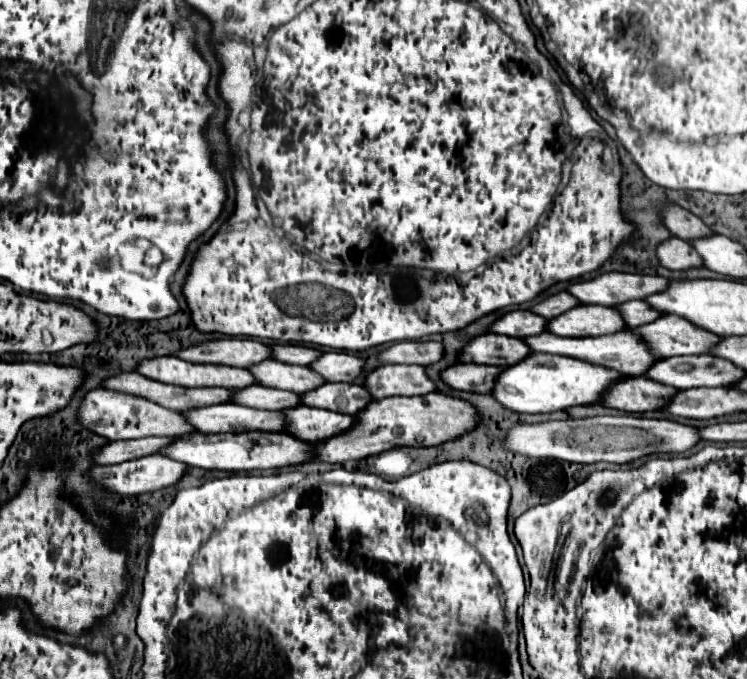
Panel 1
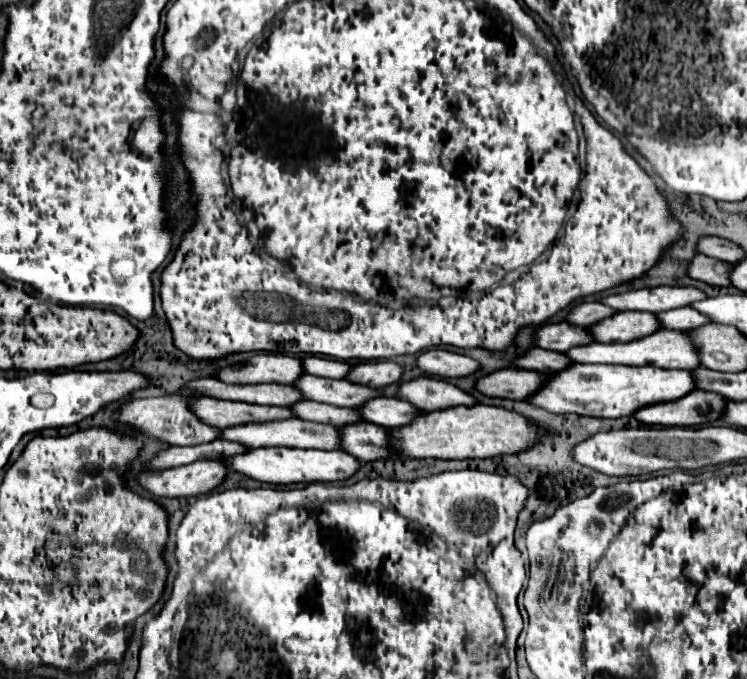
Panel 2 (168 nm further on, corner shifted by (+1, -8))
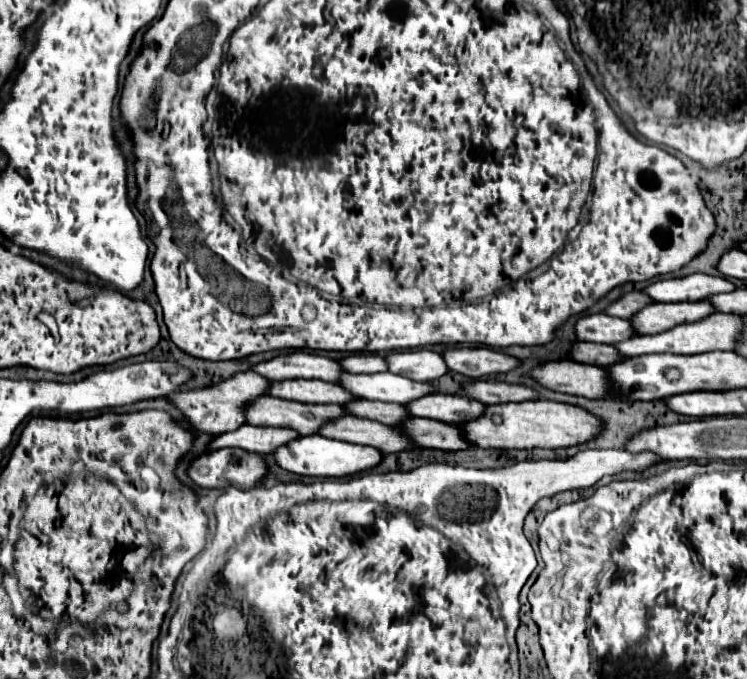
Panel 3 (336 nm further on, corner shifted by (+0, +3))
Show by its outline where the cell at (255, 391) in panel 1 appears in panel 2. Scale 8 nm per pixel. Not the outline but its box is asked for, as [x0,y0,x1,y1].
[288,400,360,426]

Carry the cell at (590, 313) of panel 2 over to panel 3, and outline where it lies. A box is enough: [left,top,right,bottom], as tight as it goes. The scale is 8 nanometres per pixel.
[607,291,655,319]

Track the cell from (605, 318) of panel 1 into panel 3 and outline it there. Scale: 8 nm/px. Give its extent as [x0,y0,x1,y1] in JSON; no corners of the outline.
[631,301,715,335]

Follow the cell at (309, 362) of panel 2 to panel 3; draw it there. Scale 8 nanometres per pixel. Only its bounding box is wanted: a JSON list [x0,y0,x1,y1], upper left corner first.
[341,355,387,373]

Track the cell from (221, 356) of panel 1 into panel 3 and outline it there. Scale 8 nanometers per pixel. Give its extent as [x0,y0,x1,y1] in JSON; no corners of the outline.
[253,351,345,383]

